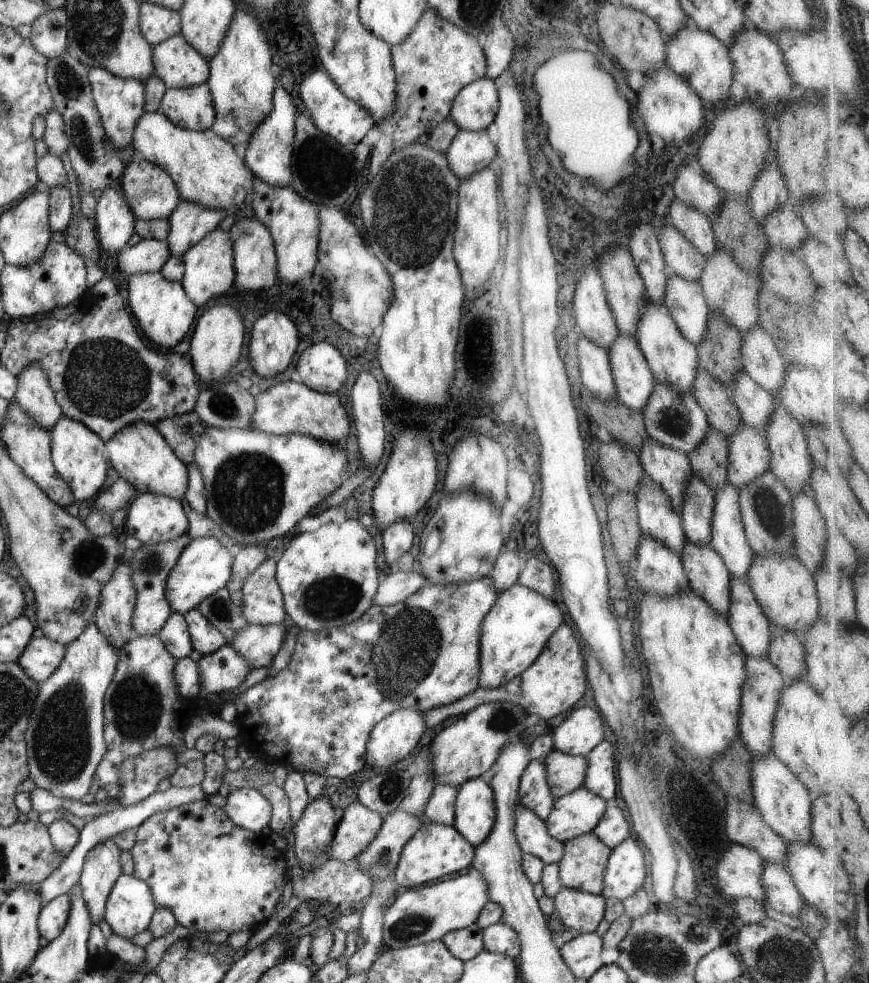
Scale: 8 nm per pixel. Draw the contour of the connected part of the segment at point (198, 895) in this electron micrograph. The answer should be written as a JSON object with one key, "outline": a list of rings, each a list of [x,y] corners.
{"outline":[[[207,798],[157,811],[134,829],[135,842],[129,850],[133,861],[132,876],[147,884],[156,907],[169,909],[178,924],[190,932],[205,935],[225,930],[230,935],[246,930],[253,934],[275,912],[286,879],[285,851],[275,849],[261,832],[235,826],[226,812],[209,804]]]}

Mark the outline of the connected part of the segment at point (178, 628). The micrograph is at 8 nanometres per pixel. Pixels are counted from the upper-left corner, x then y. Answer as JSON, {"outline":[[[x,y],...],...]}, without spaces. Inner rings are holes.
{"outline":[[[173,611],[165,620],[165,624],[156,632],[156,635],[161,639],[165,650],[174,659],[187,657],[193,650],[188,626],[181,613]]]}

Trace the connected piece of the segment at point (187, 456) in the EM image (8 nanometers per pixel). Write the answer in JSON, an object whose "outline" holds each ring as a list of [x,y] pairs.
{"outline":[[[191,410],[188,413],[170,416],[156,422],[155,428],[165,439],[165,442],[171,447],[173,454],[176,454],[176,457],[187,465],[193,463],[194,448],[196,447],[197,439],[204,433],[205,424],[202,424],[203,422],[201,422],[197,413]]]}

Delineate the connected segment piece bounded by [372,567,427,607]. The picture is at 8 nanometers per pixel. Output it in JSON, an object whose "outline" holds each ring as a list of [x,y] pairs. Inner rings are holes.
{"outline":[[[417,567],[408,573],[394,569],[387,573],[387,578],[378,584],[372,598],[372,605],[384,607],[401,602],[410,594],[427,584],[425,577]]]}

